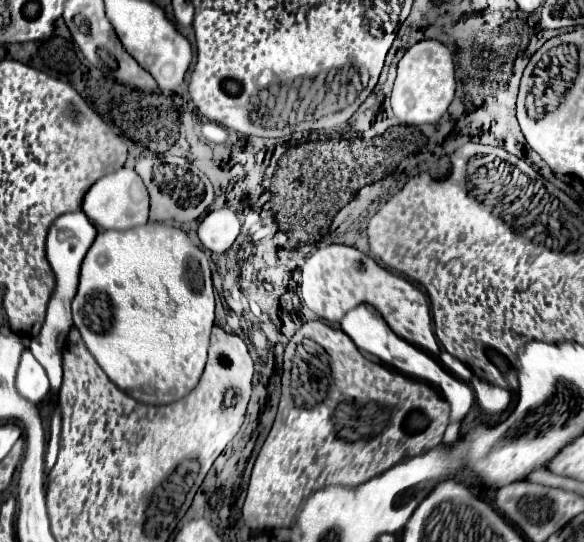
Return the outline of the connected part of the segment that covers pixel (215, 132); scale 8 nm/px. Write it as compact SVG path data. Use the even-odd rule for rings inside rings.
M206 122L206 124L202 126L202 134L204 134L210 142L214 142L214 144L226 142L226 138L228 138L226 130L224 130L220 124L216 124L216 122Z

